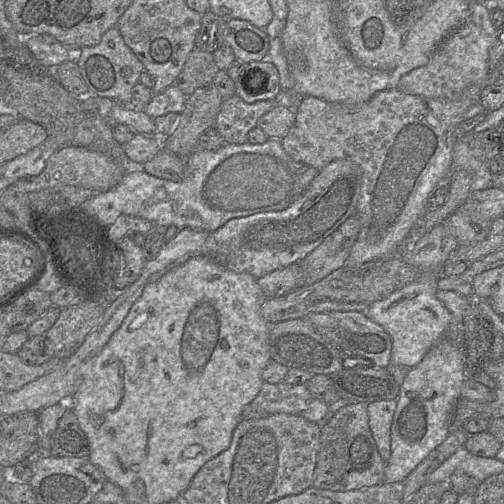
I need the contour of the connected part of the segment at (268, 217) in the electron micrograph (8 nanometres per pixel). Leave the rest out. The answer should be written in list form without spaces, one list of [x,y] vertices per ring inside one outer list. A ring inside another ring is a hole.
[[[335,160],[319,170],[301,197],[287,209],[234,218],[210,232],[201,255],[226,269],[245,272],[256,279],[295,264],[355,215],[361,184],[362,172],[356,163]]]

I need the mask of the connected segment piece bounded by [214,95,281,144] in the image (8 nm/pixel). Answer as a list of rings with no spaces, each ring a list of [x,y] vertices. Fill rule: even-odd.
[[[236,95],[223,99],[220,105],[214,128],[229,144],[248,142],[248,133],[258,126],[258,121],[281,101],[266,100],[247,103]]]

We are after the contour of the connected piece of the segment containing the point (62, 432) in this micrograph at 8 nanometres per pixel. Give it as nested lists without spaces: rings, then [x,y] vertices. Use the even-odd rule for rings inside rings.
[[[66,407],[51,438],[49,453],[56,457],[89,459],[88,439],[70,407]]]

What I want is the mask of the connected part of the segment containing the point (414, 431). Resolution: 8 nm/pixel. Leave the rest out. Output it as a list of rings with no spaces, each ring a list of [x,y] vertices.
[[[440,289],[436,297],[451,313],[452,322],[445,336],[432,346],[418,365],[409,370],[400,386],[391,424],[391,455],[386,462],[384,483],[404,480],[447,438],[450,421],[466,380],[462,320],[471,297]]]

